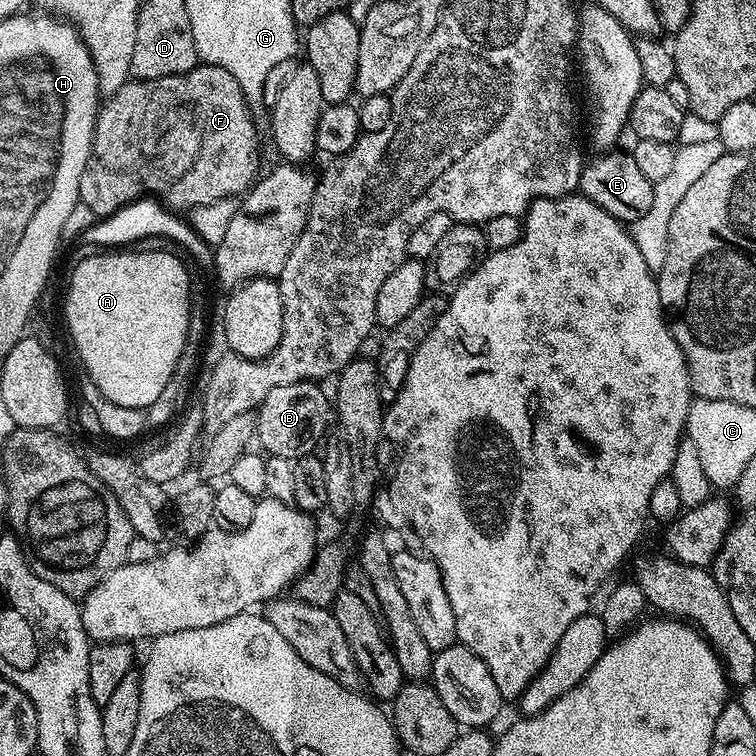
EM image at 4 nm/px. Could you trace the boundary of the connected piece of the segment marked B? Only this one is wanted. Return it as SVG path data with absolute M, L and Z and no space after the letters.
M311 380L290 382L287 386L278 386L270 390L270 394L262 398L255 413L255 439L267 455L295 462L300 457L311 456L317 451L318 445L329 431L328 416L330 420L330 396L329 393L327 396L320 387L319 383Z

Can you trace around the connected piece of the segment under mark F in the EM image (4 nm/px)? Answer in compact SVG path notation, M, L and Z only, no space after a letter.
M203 62L197 63L195 68L182 74L174 74L157 80L129 79L127 84L120 87L113 96L103 101L99 114L96 115L96 130L92 139L92 153L86 162L86 170L82 170L80 183L80 203L90 206L93 217L103 218L112 216L124 204L141 198L155 198L160 204L172 210L180 208L200 208L203 204L214 206L220 200L228 200L232 196L239 197L248 191L257 179L260 164L260 136L256 133L256 124L252 121L253 109L242 94L242 88L234 79L230 70L222 70L222 66L214 66Z

